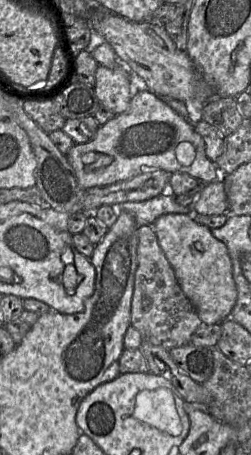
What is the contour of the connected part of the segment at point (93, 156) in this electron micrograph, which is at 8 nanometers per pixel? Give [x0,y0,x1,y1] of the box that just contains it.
[66,90,223,190]

